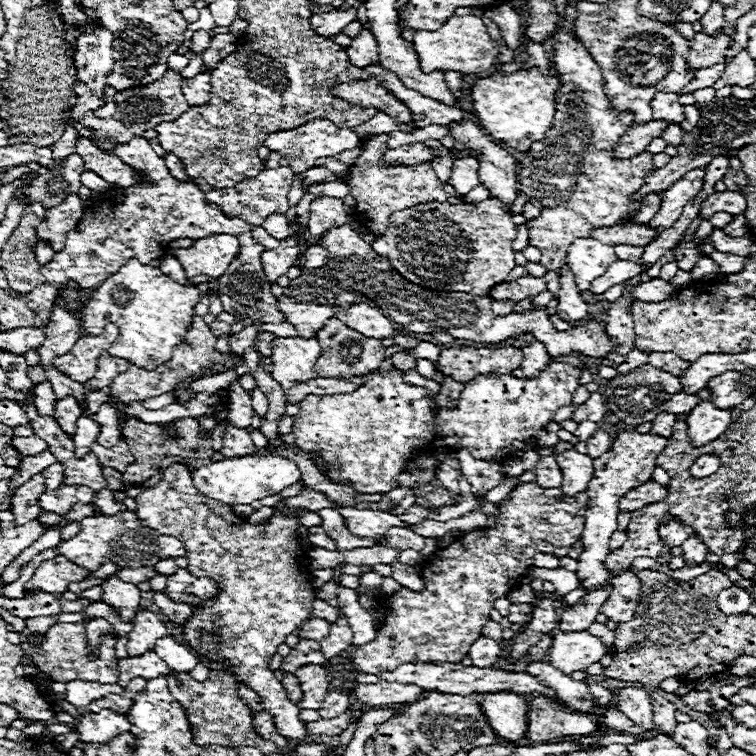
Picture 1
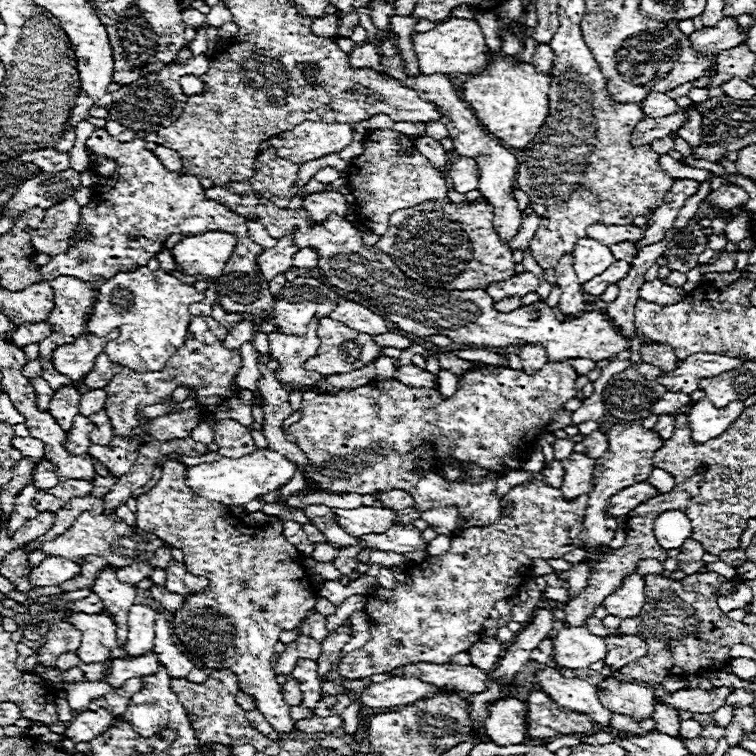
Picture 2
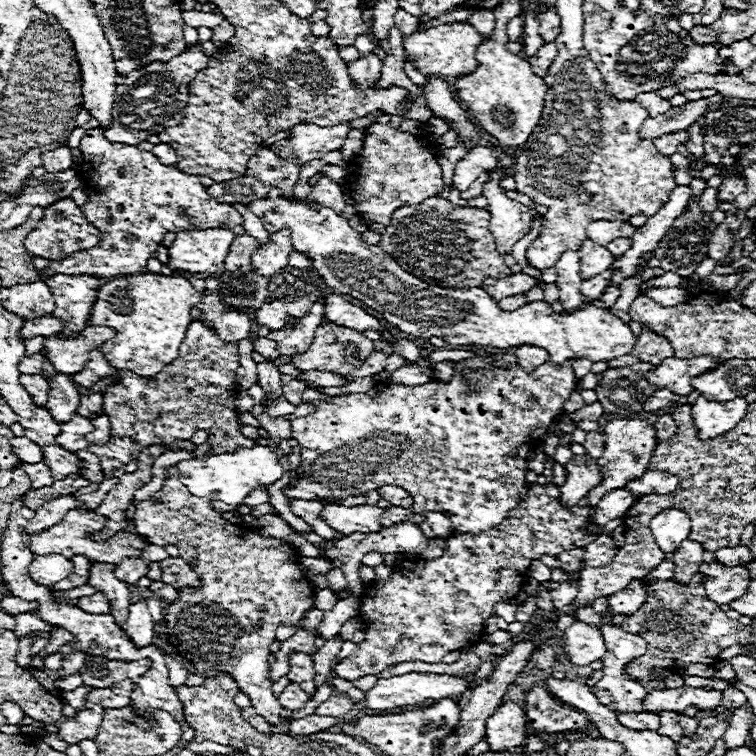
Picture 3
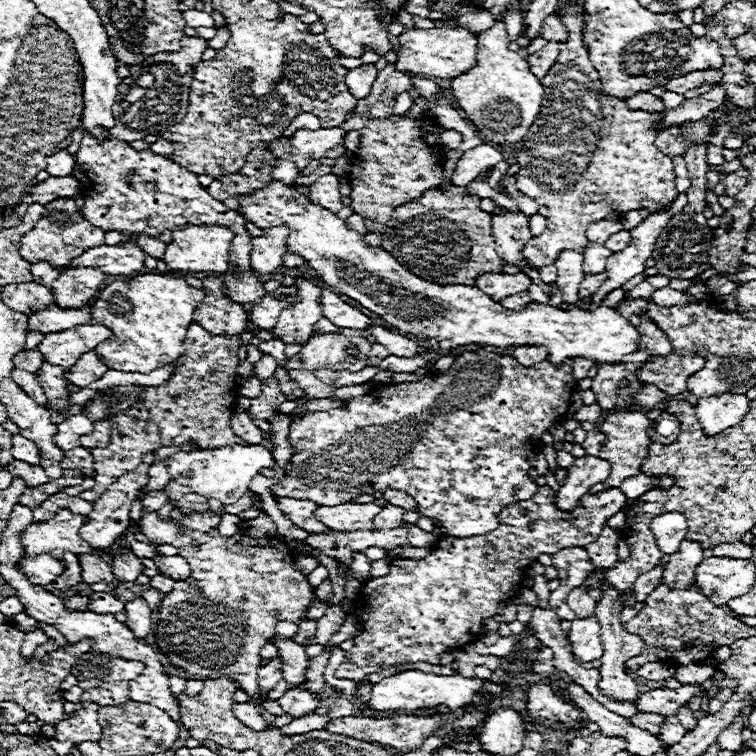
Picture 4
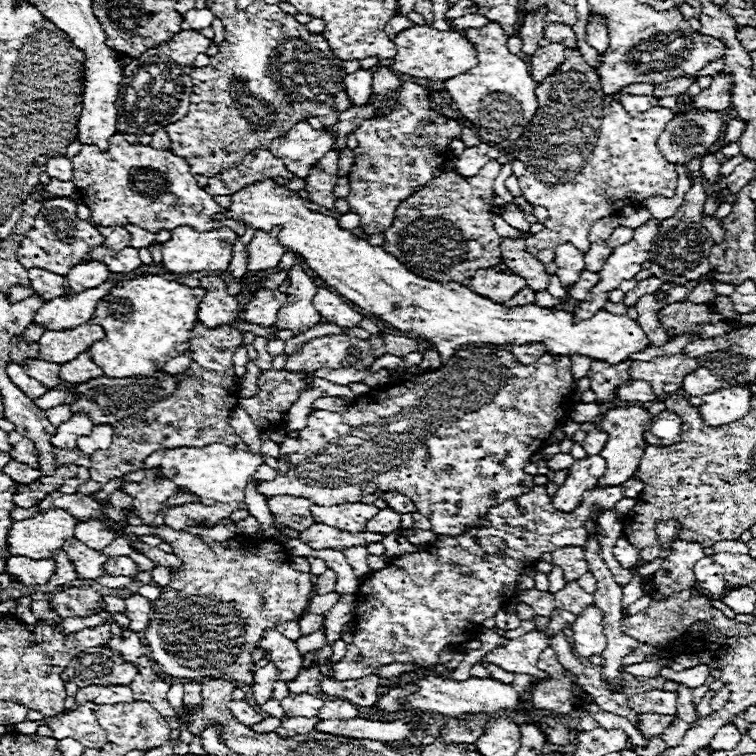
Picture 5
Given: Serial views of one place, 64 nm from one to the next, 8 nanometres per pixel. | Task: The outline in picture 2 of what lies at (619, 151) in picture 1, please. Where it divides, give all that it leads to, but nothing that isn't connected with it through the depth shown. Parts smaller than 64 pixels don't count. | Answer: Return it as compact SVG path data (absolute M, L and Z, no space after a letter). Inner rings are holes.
M678 112L672 116L662 116L662 118L646 118L636 124L632 130L632 146L644 146L650 144L656 138L664 138L670 132L678 130L686 122L686 112Z

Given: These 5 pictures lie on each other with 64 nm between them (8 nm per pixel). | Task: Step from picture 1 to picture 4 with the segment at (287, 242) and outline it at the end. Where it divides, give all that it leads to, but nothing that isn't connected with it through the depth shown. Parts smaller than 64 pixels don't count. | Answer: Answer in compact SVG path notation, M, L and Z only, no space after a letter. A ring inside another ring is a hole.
M284 226L264 230L264 236L252 240L250 268L258 274L274 274L276 268L282 266L282 260L288 252L286 240L288 240L288 228Z

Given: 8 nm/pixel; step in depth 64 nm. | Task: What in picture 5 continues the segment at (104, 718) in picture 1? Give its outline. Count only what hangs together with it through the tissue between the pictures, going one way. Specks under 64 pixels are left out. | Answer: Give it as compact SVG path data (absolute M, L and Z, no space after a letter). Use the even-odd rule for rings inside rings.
M86 702L80 704L76 710L66 710L60 716L46 720L46 726L52 728L52 738L56 740L74 738L82 746L102 748L106 742L106 734L98 726L92 706L94 706L92 702Z

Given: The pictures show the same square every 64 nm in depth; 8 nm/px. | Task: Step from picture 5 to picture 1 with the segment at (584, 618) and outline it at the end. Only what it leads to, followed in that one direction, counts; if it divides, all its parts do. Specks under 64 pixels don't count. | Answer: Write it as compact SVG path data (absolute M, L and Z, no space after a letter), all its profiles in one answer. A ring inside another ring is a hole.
M558 632L550 646L550 664L564 674L584 672L590 664L600 662L608 650L600 638L588 632Z

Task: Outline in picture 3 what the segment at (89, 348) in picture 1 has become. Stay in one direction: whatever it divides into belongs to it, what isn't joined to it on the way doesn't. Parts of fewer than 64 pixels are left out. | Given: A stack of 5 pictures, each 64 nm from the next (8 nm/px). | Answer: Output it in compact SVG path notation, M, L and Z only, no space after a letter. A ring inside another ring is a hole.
M86 326L76 338L70 338L70 340L58 340L56 336L44 338L44 350L52 366L58 372L70 376L84 370L84 366L88 364L90 352L98 350L112 336L116 336L116 330L112 328Z

